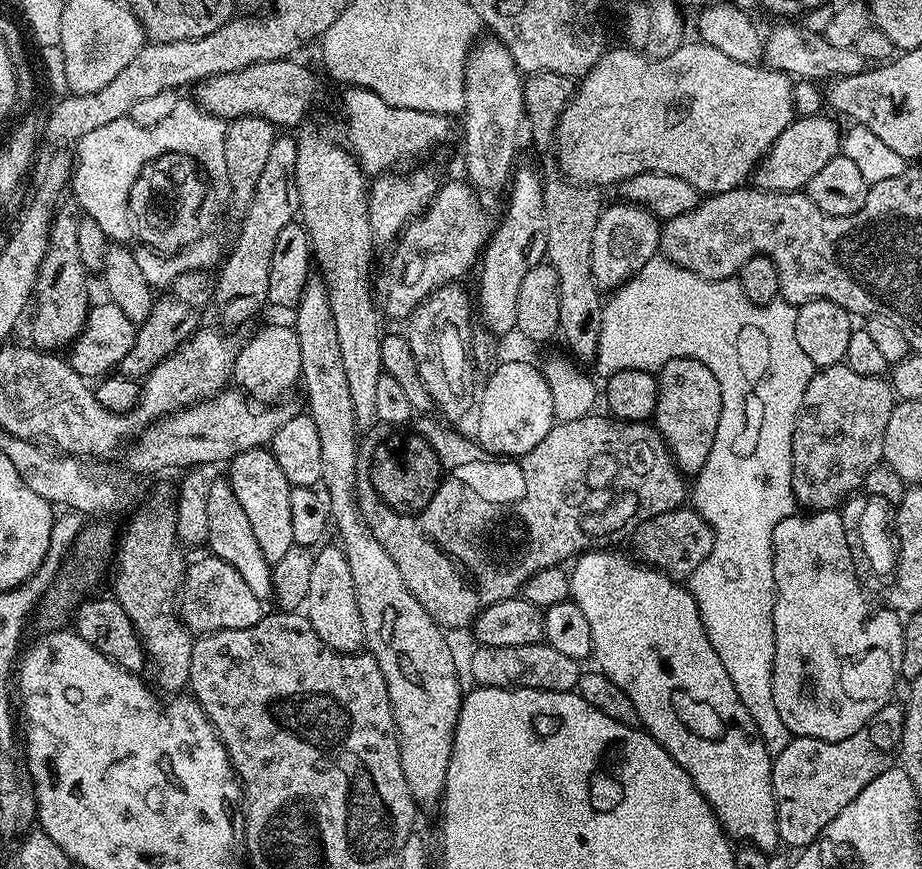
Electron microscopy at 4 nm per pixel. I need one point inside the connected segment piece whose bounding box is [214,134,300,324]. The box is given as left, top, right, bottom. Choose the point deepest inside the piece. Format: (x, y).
(241, 291)

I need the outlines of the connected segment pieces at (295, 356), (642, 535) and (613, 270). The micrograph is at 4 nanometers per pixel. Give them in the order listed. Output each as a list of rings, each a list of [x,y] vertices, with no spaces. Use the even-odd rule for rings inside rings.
[[[268,324],[260,328],[248,341],[239,345],[236,361],[232,367],[232,380],[235,387],[245,397],[265,406],[283,401],[292,387],[297,387],[302,366],[302,346],[298,346],[295,327],[284,324]]]
[[[681,506],[673,512],[658,514],[646,522],[635,525],[634,531],[636,533],[632,536],[632,548],[636,551],[635,559],[673,578],[691,577],[692,572],[698,570],[698,566],[712,549],[712,527],[691,506]]]
[[[619,202],[601,211],[598,226],[594,226],[594,246],[592,247],[592,273],[596,287],[601,290],[615,290],[625,284],[646,262],[657,259],[660,251],[661,221],[639,204]]]

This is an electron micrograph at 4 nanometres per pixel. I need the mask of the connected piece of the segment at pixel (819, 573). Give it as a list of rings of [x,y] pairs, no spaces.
[[[839,511],[812,512],[788,516],[778,526],[772,535],[772,557],[774,558],[774,586],[776,601],[774,602],[774,662],[772,663],[772,685],[774,686],[774,706],[778,706],[778,714],[782,722],[791,730],[793,737],[805,736],[819,740],[841,740],[850,738],[862,726],[866,726],[893,699],[892,691],[896,683],[901,683],[900,667],[902,666],[903,628],[904,620],[887,606],[871,608],[864,592],[860,589],[860,580],[856,577],[856,568],[852,565],[854,549],[846,538],[846,528]]]

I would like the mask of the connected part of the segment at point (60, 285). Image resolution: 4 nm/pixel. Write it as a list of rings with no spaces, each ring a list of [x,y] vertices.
[[[57,211],[49,226],[48,245],[45,257],[42,258],[40,269],[37,272],[37,280],[34,293],[34,308],[36,317],[32,320],[31,343],[41,350],[64,350],[79,336],[88,317],[90,299],[88,300],[88,272],[84,269],[86,254],[78,250],[78,226],[80,220],[72,217],[68,212]]]

